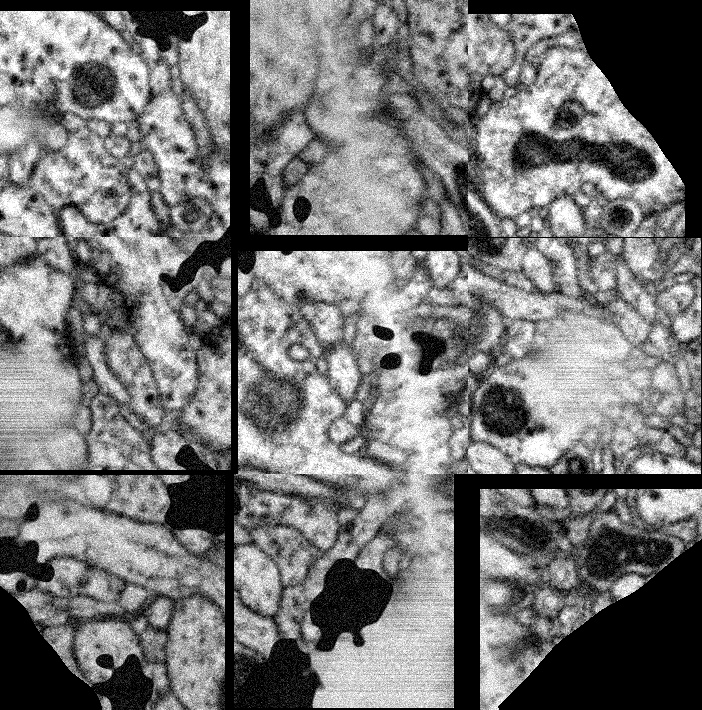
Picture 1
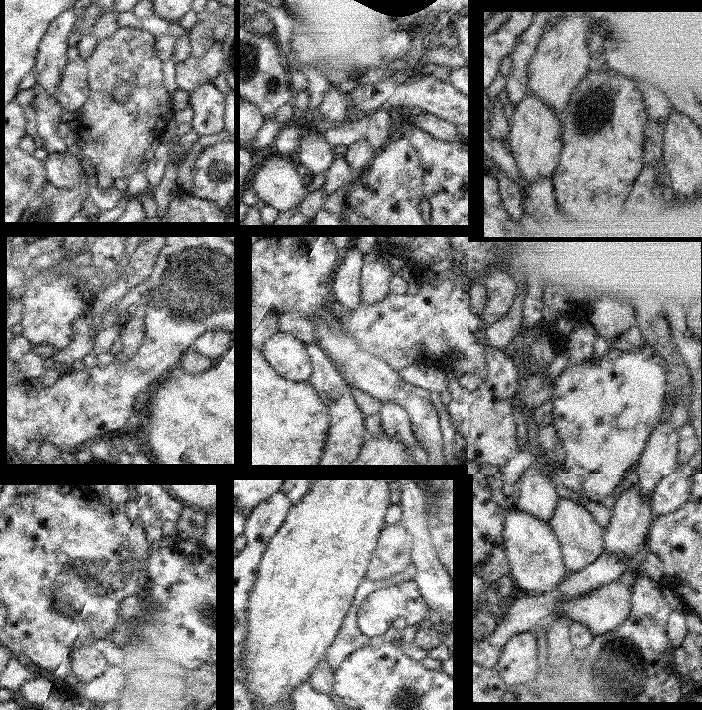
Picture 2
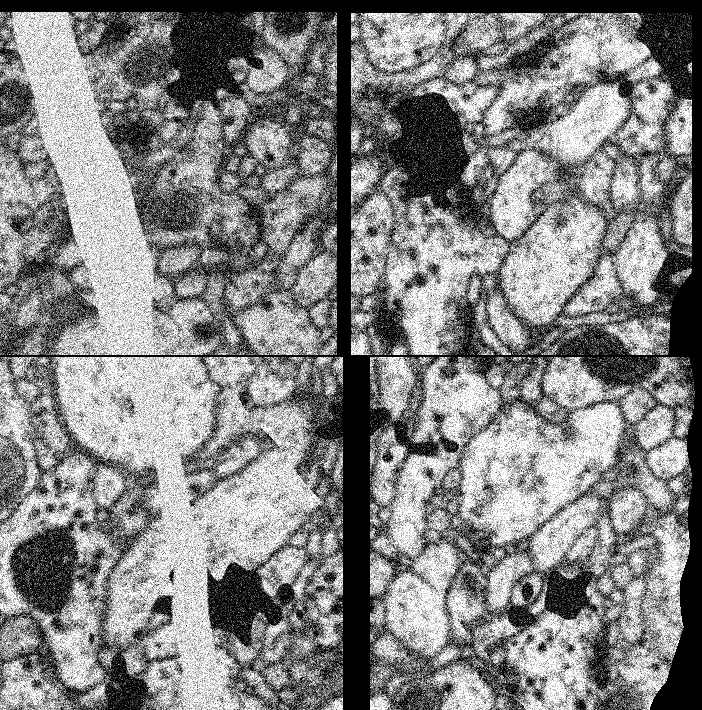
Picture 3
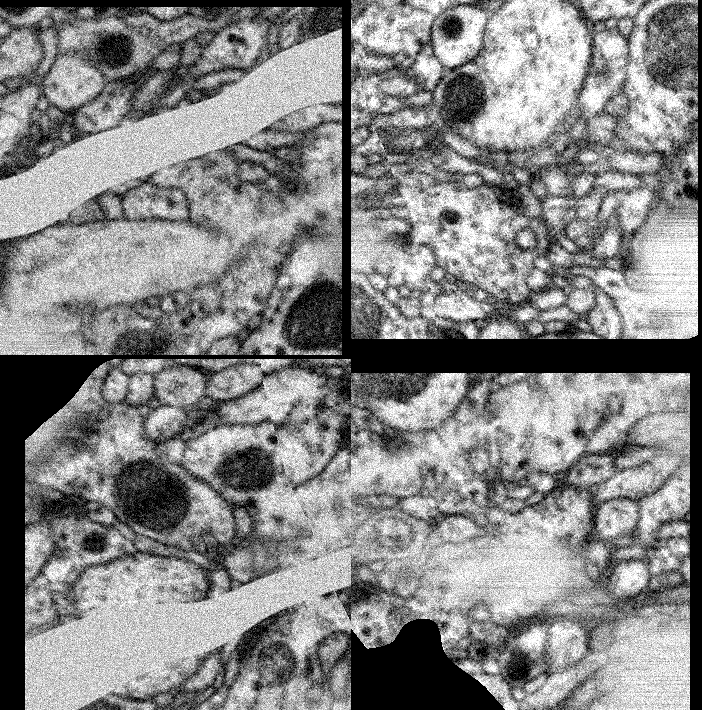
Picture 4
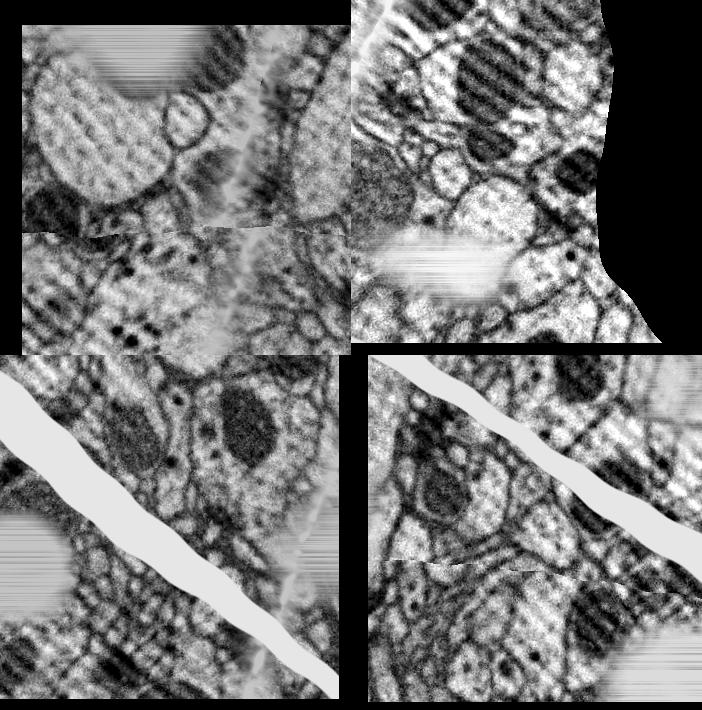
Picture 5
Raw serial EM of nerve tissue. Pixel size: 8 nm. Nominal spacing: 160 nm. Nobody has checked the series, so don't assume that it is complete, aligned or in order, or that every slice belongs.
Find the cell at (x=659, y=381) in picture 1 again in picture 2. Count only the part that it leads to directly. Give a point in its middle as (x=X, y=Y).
(x=52, y=57)

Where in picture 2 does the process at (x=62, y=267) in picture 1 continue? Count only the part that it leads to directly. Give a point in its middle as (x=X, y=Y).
(x=539, y=495)

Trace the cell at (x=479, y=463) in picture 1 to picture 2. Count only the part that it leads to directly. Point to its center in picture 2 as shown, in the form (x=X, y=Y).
(x=244, y=119)

